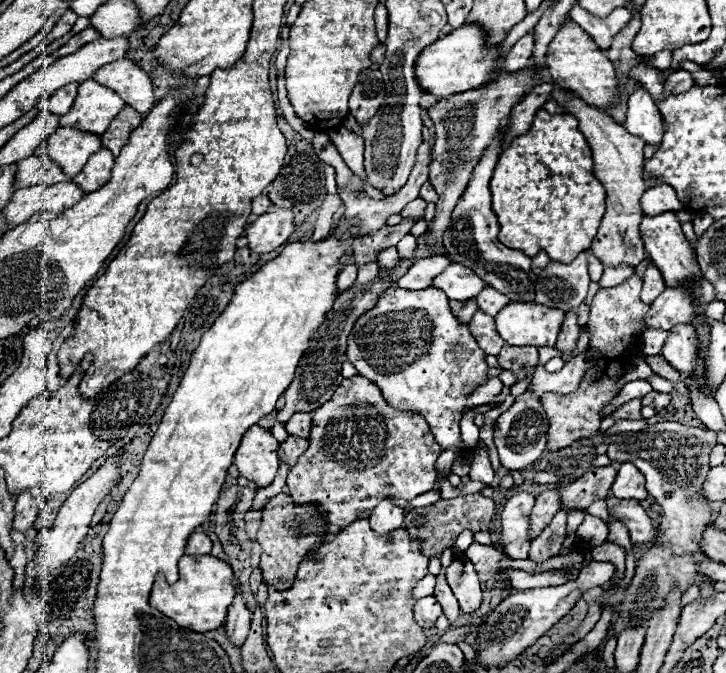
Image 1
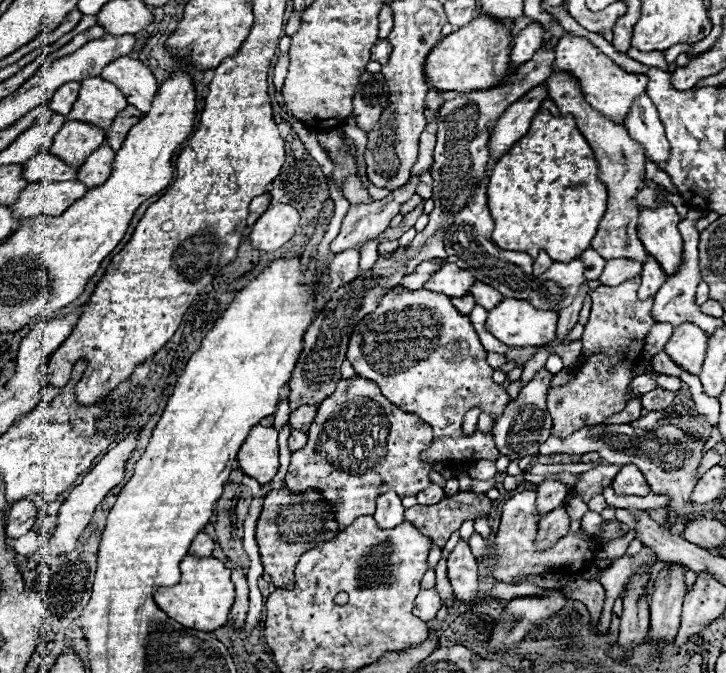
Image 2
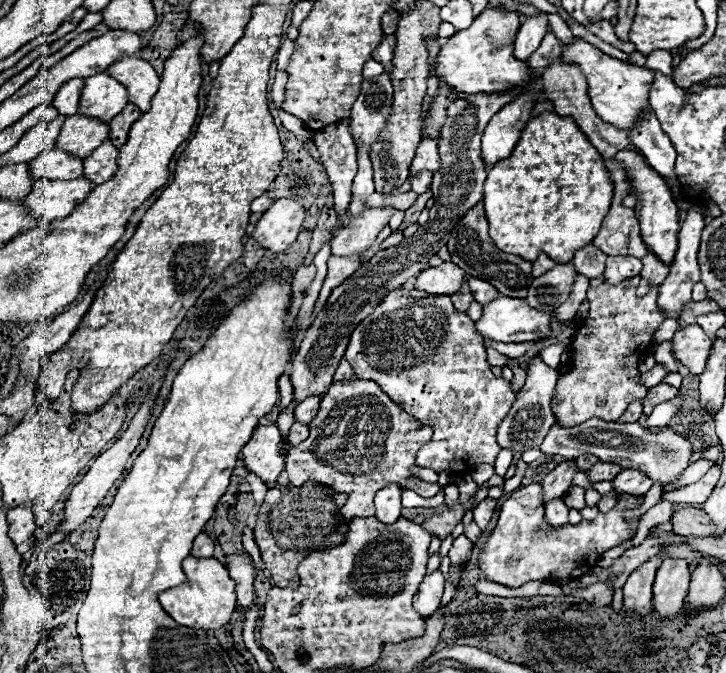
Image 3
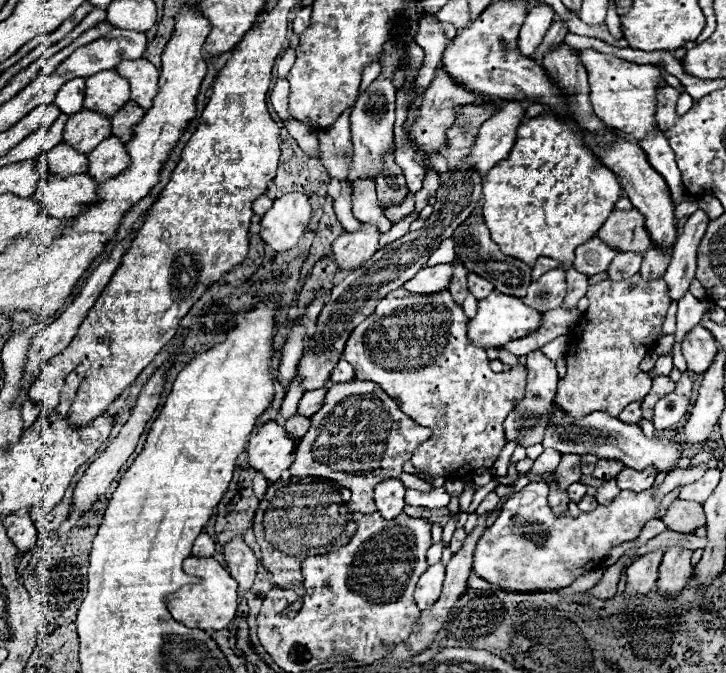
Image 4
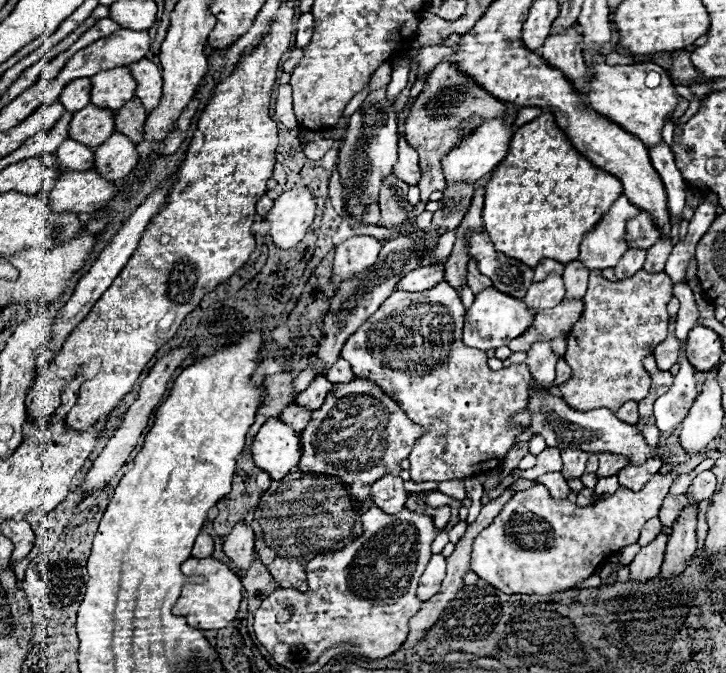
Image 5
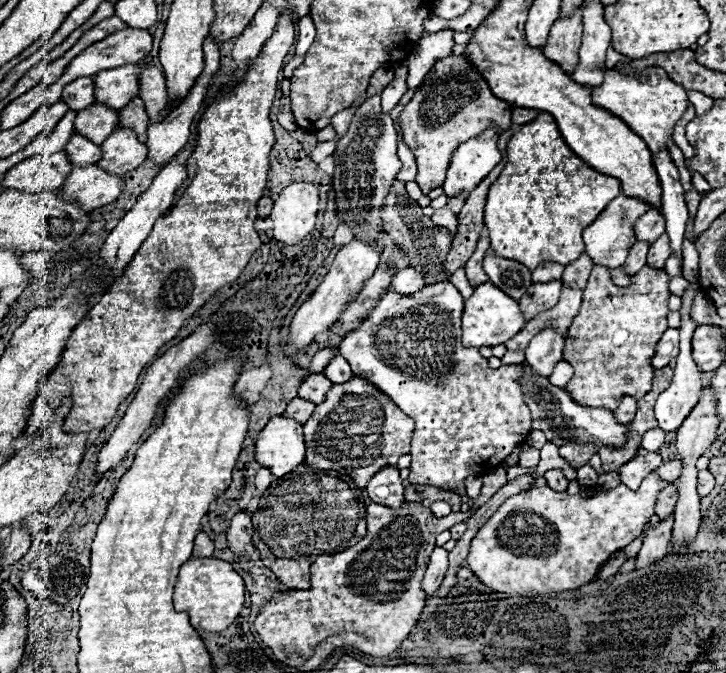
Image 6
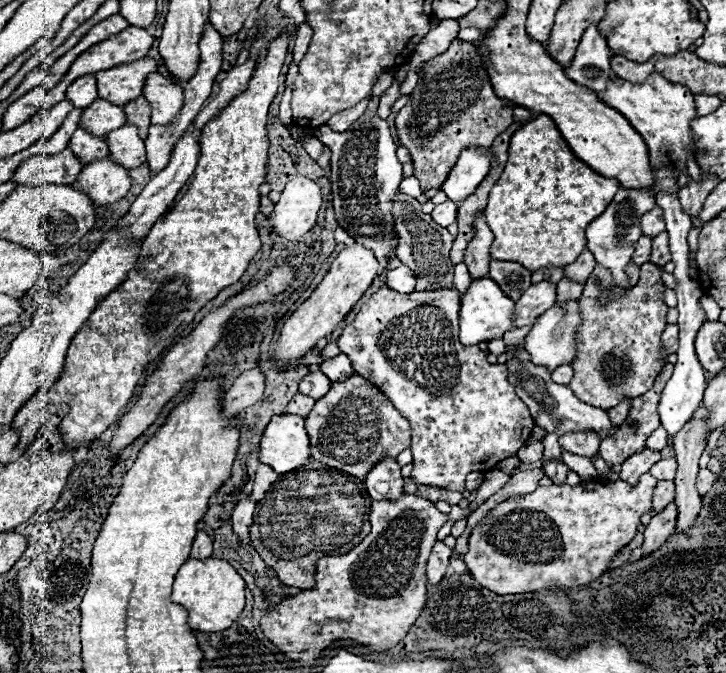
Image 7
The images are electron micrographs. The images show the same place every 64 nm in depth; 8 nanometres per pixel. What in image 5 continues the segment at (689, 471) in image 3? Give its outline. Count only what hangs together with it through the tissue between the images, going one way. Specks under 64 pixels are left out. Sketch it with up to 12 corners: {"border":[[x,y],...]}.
{"border":[[676,476],[590,506],[516,492],[472,544],[504,594],[590,578],[658,514]]}

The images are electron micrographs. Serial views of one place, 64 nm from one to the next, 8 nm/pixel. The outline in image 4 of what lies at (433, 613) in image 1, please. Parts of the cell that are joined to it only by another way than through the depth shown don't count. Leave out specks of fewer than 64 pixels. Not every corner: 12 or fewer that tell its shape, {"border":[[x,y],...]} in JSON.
{"border":[[436,562],[420,576],[414,598],[420,610],[438,600],[444,564]]}

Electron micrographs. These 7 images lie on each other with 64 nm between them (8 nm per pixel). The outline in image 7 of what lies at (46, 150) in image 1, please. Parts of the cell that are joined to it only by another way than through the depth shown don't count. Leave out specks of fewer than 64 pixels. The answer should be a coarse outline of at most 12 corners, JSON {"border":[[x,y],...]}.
{"border":[[108,100],[84,108],[80,126],[106,136],[126,124],[124,108]]}

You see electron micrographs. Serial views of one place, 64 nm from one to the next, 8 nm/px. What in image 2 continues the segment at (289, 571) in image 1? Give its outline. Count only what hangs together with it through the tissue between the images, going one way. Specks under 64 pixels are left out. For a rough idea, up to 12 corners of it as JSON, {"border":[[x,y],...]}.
{"border":[[272,490],[258,518],[264,572],[292,588],[294,566],[338,536],[322,492]]}

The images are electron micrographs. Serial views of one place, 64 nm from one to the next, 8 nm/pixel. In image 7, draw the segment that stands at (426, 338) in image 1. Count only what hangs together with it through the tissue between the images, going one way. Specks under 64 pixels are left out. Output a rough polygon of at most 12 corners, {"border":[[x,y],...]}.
{"border":[[376,288],[338,346],[412,426],[412,480],[462,492],[530,438],[458,290]]}

